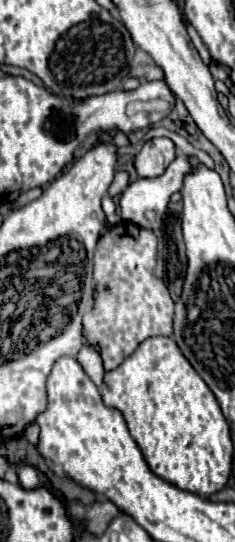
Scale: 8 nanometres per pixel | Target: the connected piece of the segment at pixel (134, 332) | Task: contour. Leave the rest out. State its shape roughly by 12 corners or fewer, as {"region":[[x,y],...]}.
{"region":[[124,221],[96,245],[84,337],[104,371],[172,335],[154,231]]}

